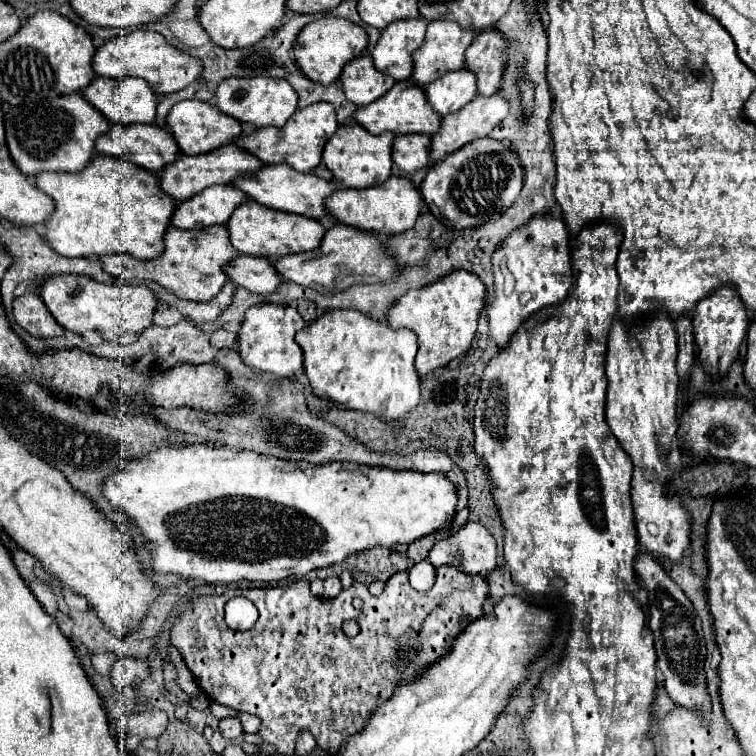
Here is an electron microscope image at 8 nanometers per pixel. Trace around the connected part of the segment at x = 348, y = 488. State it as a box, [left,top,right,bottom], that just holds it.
[103,445,457,583]

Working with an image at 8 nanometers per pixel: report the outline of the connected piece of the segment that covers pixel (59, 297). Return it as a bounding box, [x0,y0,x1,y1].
[39,275,157,341]

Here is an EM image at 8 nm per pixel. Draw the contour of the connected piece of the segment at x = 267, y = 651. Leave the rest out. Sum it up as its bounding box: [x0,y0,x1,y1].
[171,565,487,755]

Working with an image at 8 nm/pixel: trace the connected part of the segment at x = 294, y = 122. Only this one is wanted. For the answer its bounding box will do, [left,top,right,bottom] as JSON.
[233,103,337,173]

